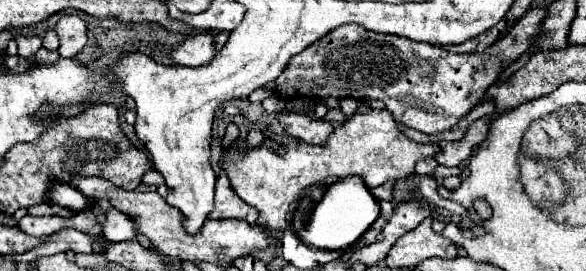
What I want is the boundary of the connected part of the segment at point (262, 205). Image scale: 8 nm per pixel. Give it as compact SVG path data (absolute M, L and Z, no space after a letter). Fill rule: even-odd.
M372 110L370 114L354 114L350 120L336 126L324 146L304 144L302 140L294 140L288 144L264 140L262 146L250 150L246 156L240 156L240 150L232 152L224 160L224 170L234 192L246 204L258 210L258 226L286 230L286 216L296 208L306 188L328 178L332 178L334 182L356 174L368 184L368 188L376 188L388 180L412 174L418 160L436 156L438 152L440 148L434 142L410 142L400 132L396 120L388 110Z

